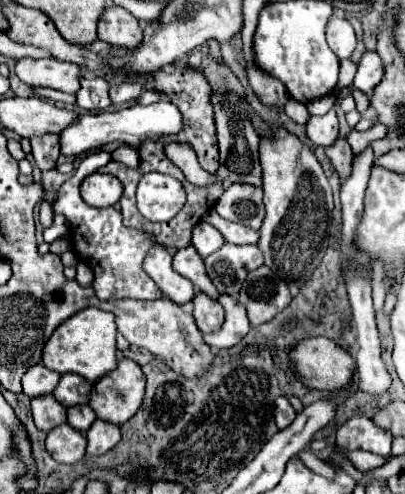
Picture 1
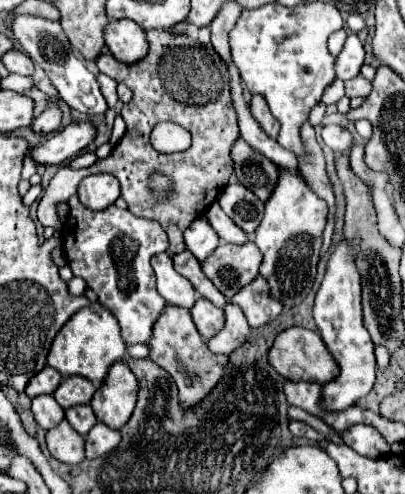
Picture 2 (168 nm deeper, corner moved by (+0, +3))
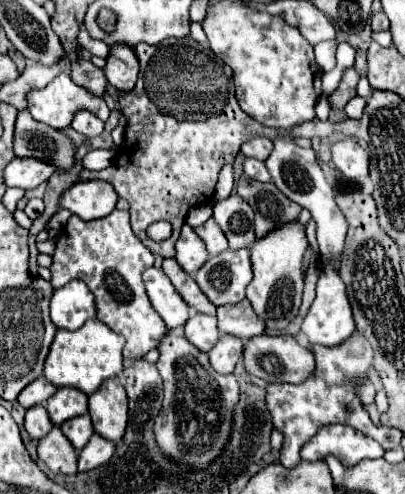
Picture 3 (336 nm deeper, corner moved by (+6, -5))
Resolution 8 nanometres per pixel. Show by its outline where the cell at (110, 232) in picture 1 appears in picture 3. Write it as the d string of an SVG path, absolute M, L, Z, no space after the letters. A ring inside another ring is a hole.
M115 210L109 216L91 222L85 222L79 216L71 216L67 226L57 236L57 250L51 264L51 284L53 288L61 288L75 278L83 280L95 296L97 320L127 340L123 356L141 358L149 350L157 348L161 336L167 332L165 322L149 304L141 280L141 272L153 266L153 262L155 256L151 250L133 234L127 212Z

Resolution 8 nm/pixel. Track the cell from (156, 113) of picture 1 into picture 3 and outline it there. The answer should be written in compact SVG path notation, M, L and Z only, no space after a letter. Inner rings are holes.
M13 158L5 168L5 184L19 186L25 190L37 188L41 182L47 182L57 168L51 160L35 160L35 158Z

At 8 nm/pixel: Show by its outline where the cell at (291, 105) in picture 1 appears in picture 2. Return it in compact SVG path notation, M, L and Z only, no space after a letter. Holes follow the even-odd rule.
M303 124L303 142L307 146L307 156L309 160L299 162L299 172L301 178L306 182L308 187L315 192L320 198L327 202L329 206L329 220L323 232L323 248L321 248L321 256L325 256L325 252L331 246L331 234L333 234L333 220L335 220L335 198L333 198L333 190L325 172L325 158L323 158L323 150L317 140L315 140L315 130L311 128L311 124Z

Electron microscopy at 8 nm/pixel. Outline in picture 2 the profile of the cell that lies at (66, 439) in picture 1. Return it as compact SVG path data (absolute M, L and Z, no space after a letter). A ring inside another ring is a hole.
M67 420L47 432L47 448L53 458L63 464L79 464L85 458L85 440L71 428Z

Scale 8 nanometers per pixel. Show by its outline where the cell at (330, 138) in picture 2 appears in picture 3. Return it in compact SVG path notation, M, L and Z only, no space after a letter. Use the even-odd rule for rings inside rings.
M355 138L339 140L331 146L331 160L335 168L351 182L369 174L369 156Z

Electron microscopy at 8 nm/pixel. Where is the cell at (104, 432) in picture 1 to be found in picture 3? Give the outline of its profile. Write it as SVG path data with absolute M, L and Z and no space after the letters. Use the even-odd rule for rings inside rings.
M93 434L87 446L79 452L79 472L89 472L101 464L105 464L115 452L115 444L111 440Z

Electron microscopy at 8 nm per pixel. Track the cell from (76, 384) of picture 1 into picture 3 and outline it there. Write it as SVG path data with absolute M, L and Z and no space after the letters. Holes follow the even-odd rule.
M57 388L57 392L47 402L47 412L55 426L69 418L87 414L87 394L77 388Z

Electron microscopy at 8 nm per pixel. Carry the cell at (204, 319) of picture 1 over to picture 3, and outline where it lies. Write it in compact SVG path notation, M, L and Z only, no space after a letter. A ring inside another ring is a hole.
M193 314L185 324L185 336L199 350L207 352L221 338L221 332L217 328L217 318L207 314Z

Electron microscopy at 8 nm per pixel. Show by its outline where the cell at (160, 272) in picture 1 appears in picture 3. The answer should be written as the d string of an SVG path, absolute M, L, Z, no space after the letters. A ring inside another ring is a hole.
M147 268L143 272L143 282L147 288L147 296L159 316L165 320L167 328L179 328L189 318L189 306L177 294L171 280L165 276L161 268Z

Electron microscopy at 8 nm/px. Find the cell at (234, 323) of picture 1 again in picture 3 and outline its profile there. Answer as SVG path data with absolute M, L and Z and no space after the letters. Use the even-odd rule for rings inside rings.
M229 334L221 336L217 344L207 352L211 366L219 374L231 374L241 354L243 354L243 342L237 336L229 336Z

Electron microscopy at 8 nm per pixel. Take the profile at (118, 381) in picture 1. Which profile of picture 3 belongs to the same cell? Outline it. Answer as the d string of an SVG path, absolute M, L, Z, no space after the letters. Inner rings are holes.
M115 378L105 380L95 394L89 396L89 416L99 436L119 442L127 426L127 394Z

